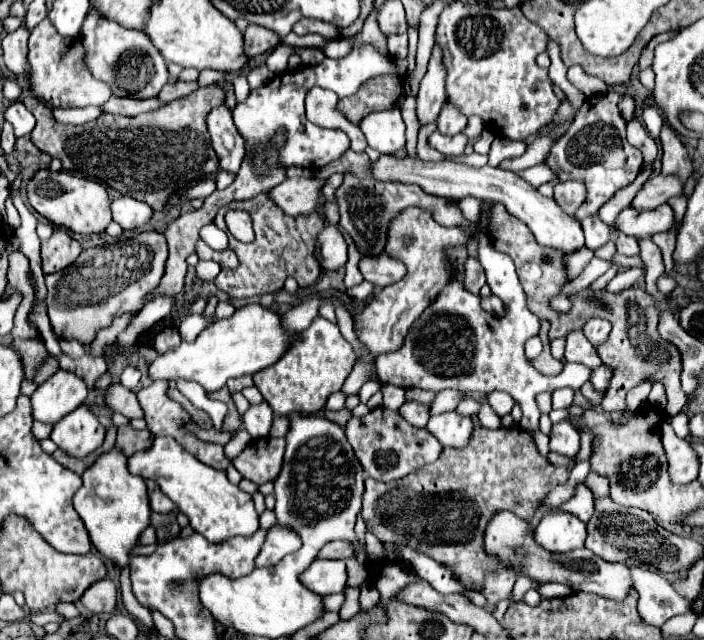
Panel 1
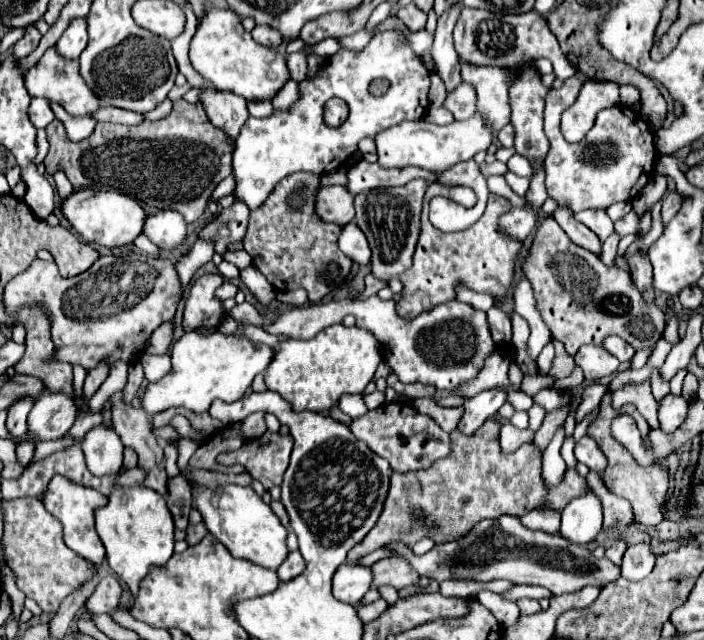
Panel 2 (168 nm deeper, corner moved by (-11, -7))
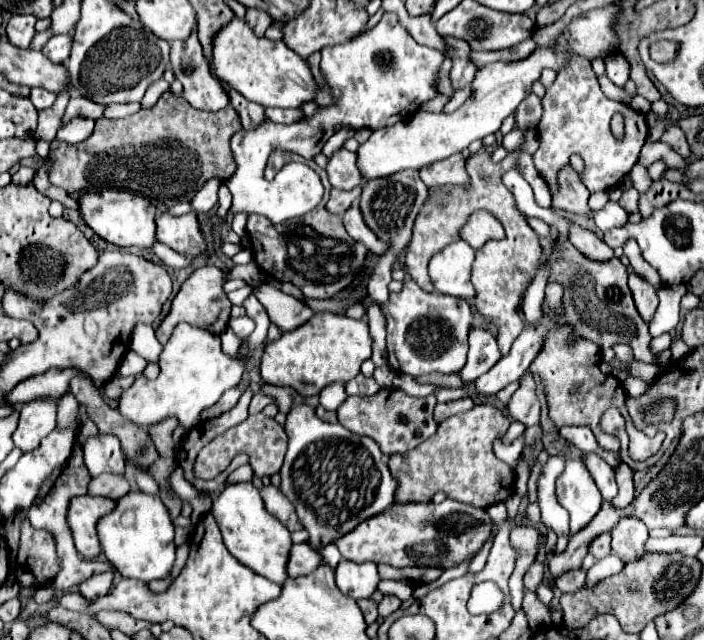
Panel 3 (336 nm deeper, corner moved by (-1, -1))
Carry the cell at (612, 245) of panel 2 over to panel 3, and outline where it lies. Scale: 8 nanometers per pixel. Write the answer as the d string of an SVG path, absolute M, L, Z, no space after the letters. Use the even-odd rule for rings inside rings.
M609 201L603 209L595 211L593 213L593 219L595 219L595 225L601 229L601 231L609 231L613 227L621 227L629 221L629 213L615 201Z

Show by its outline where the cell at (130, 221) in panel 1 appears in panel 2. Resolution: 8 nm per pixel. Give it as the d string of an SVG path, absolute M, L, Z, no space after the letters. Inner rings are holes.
M177 211L149 213L143 225L143 233L161 249L179 247L187 235L187 223Z

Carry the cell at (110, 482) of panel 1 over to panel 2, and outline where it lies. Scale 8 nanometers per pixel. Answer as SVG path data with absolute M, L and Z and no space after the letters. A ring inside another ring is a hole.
M145 487L113 489L107 505L95 509L97 533L107 549L109 567L123 579L134 598L139 581L149 573L151 565L165 565L173 555L173 519L165 497Z

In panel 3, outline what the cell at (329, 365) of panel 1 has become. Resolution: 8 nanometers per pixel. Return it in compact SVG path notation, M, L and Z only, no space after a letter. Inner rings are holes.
M319 311L307 323L283 333L279 341L265 347L261 375L269 385L293 387L303 397L319 395L319 391L329 383L351 381L359 373L361 363L371 357L371 343L373 339L365 319Z

